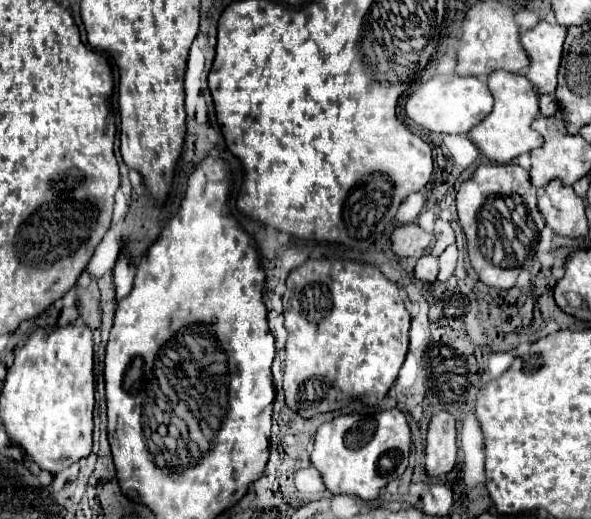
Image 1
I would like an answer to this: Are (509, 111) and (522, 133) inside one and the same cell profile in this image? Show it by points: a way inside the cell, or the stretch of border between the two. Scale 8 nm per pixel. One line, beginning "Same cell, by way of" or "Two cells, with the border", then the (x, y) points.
Same cell, by way of (516, 121)

